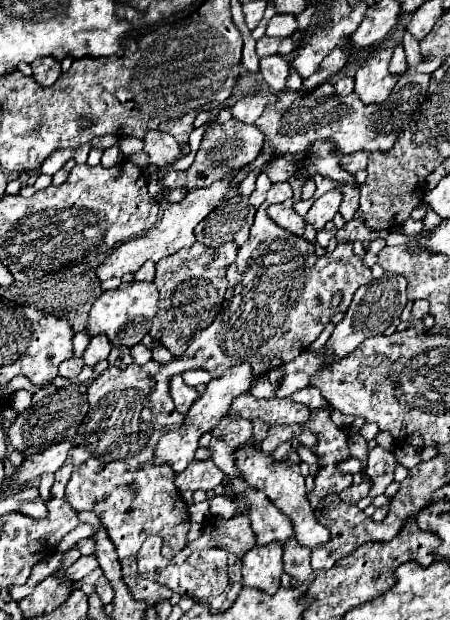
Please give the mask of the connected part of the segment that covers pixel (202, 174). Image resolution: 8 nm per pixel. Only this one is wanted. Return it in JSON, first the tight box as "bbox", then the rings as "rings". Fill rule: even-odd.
{"bbox":[162,119,264,191],"rings":[[[230,119],[226,123],[216,123],[214,121],[214,123],[208,125],[208,129],[206,129],[206,133],[202,137],[202,143],[200,143],[200,149],[196,153],[194,163],[186,171],[170,169],[164,175],[162,183],[168,189],[184,187],[186,191],[208,187],[210,183],[214,183],[218,179],[224,179],[226,173],[230,173],[232,169],[242,169],[248,163],[252,163],[260,155],[262,145],[264,145],[264,135],[262,135],[262,131],[258,131],[256,125],[246,125],[246,123],[238,121],[238,119]]]}

